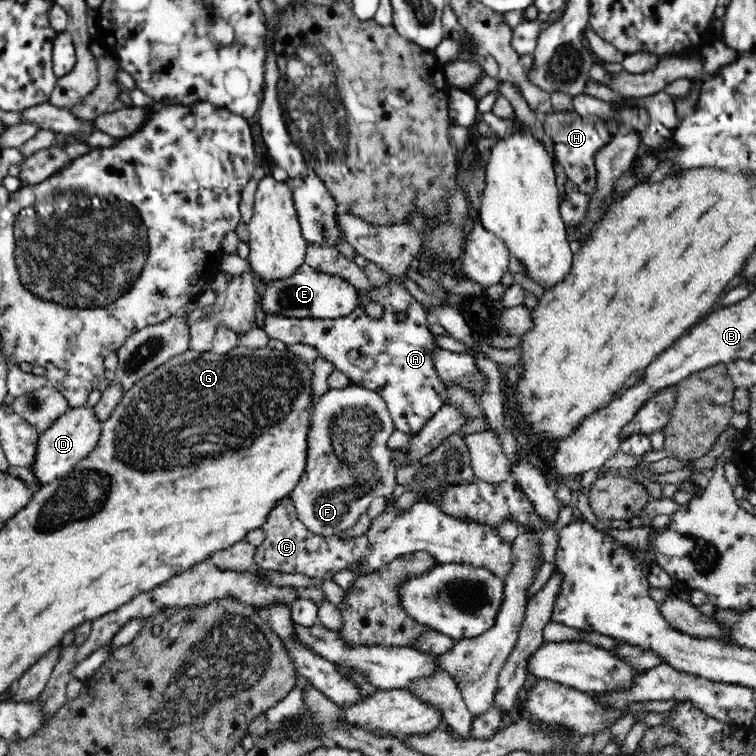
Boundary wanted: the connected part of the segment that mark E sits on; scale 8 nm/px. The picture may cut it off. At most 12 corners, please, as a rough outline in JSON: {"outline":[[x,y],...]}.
{"outline":[[302,263],[258,280],[265,318],[332,319],[356,308],[356,287]]}

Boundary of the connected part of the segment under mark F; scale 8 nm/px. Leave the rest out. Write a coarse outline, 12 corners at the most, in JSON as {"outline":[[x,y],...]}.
{"outline":[[329,388],[308,409],[292,499],[318,535],[394,491],[380,394]]}

